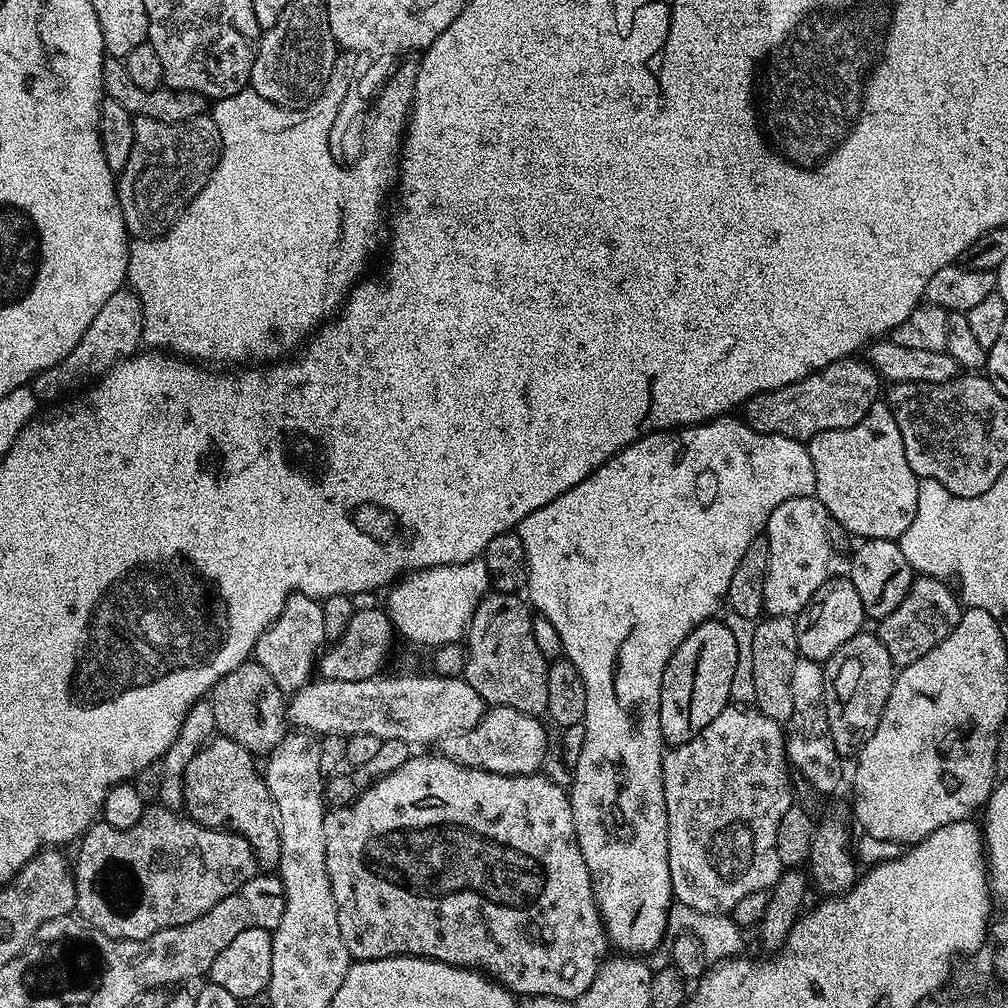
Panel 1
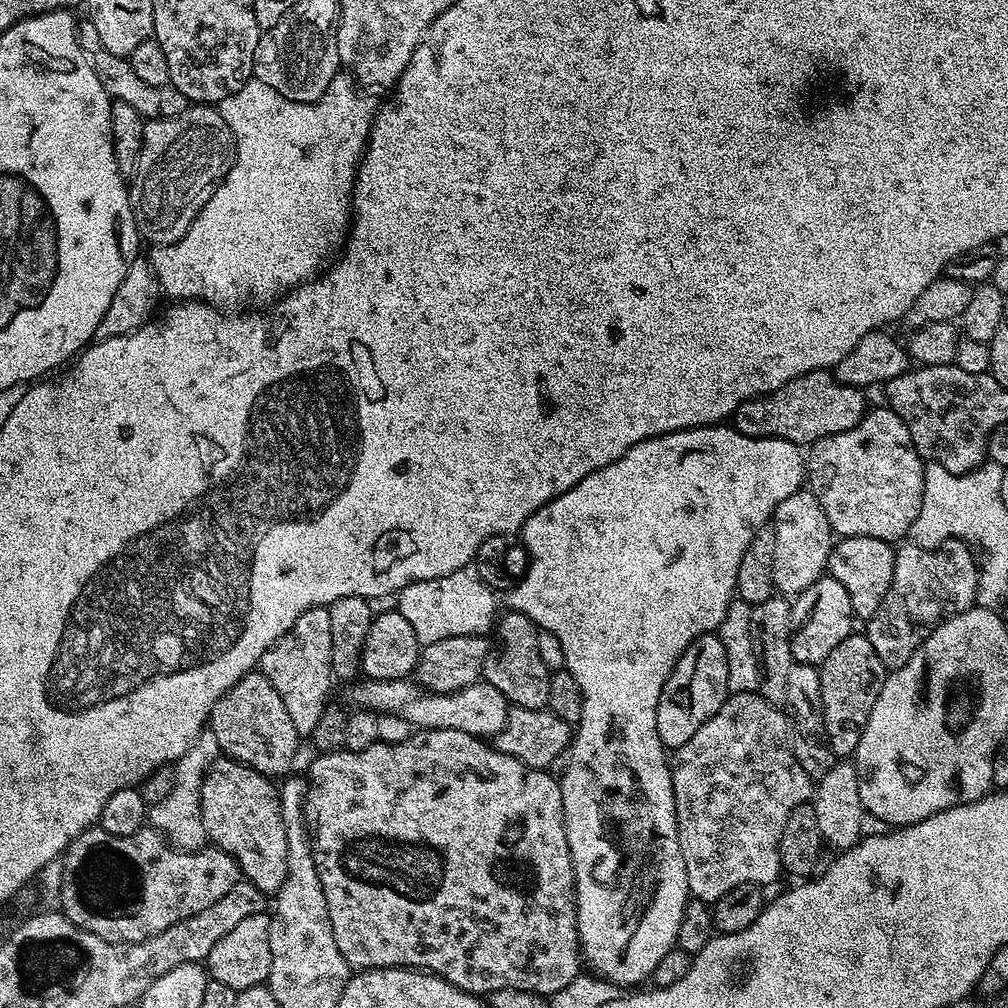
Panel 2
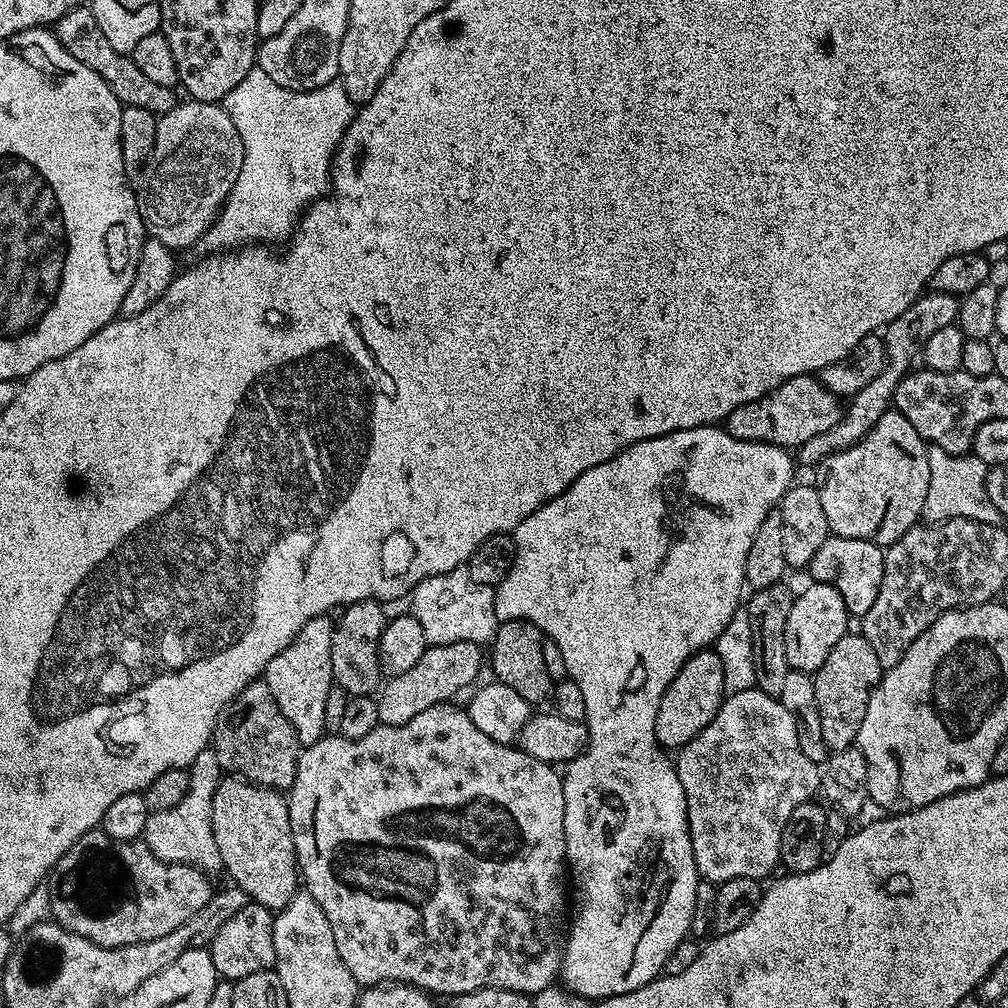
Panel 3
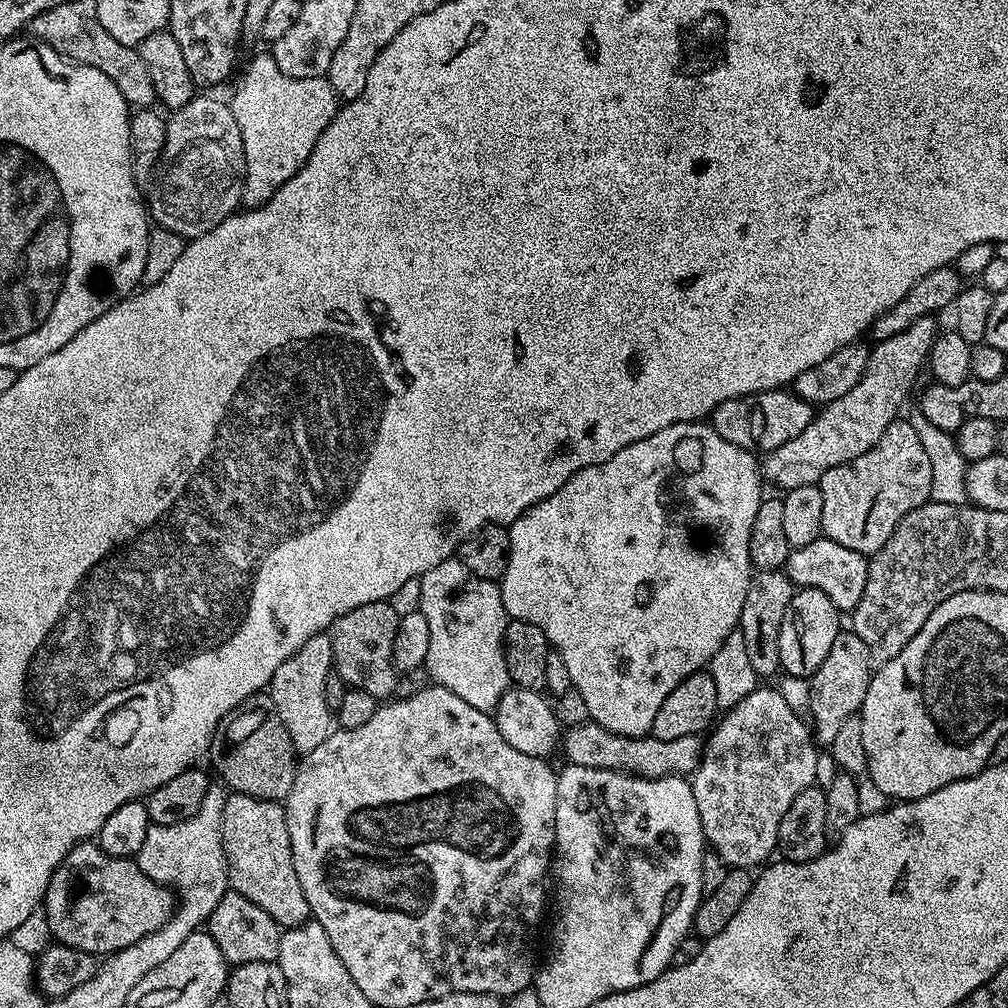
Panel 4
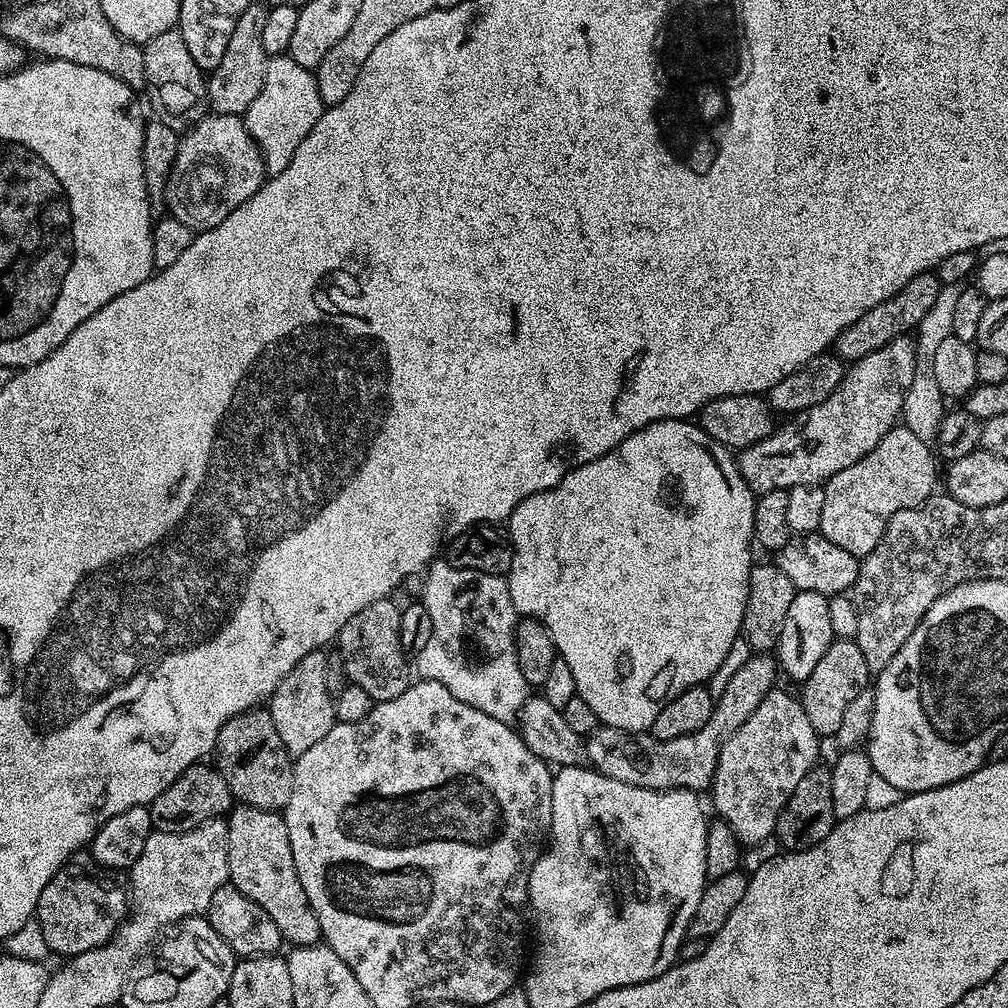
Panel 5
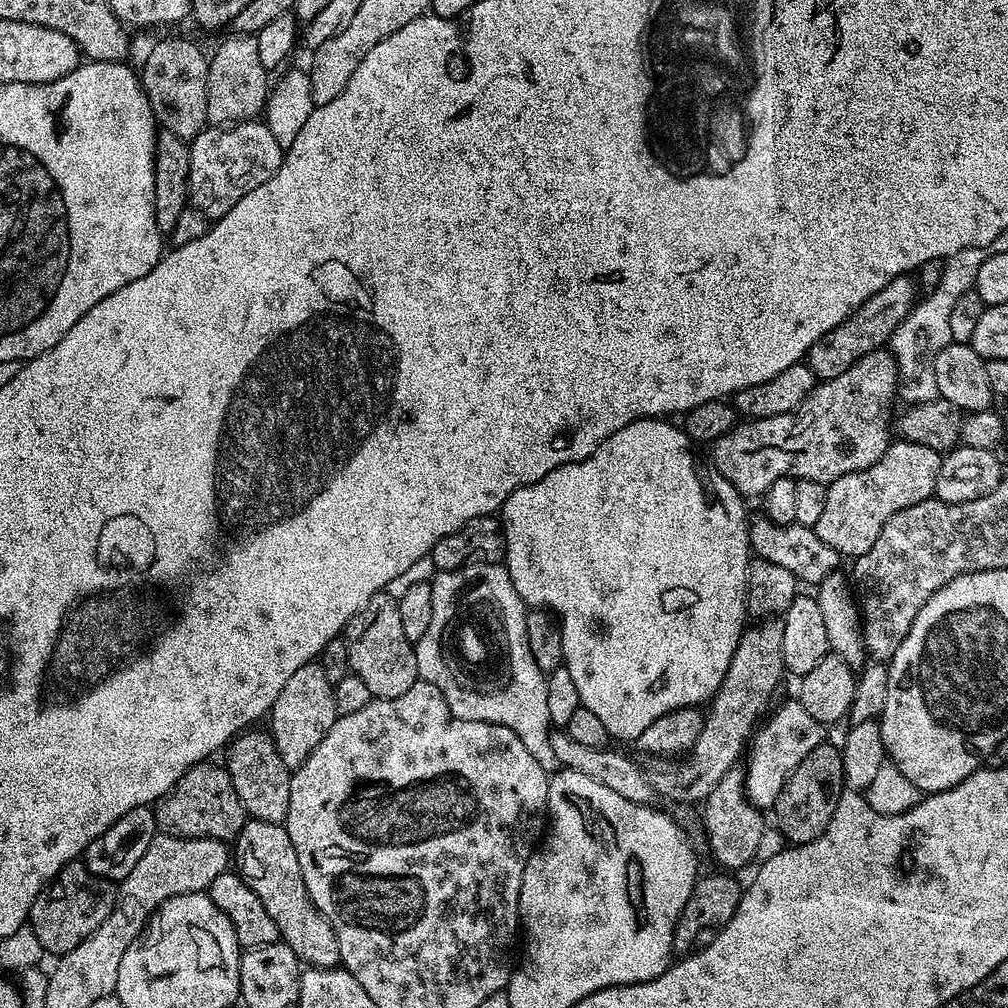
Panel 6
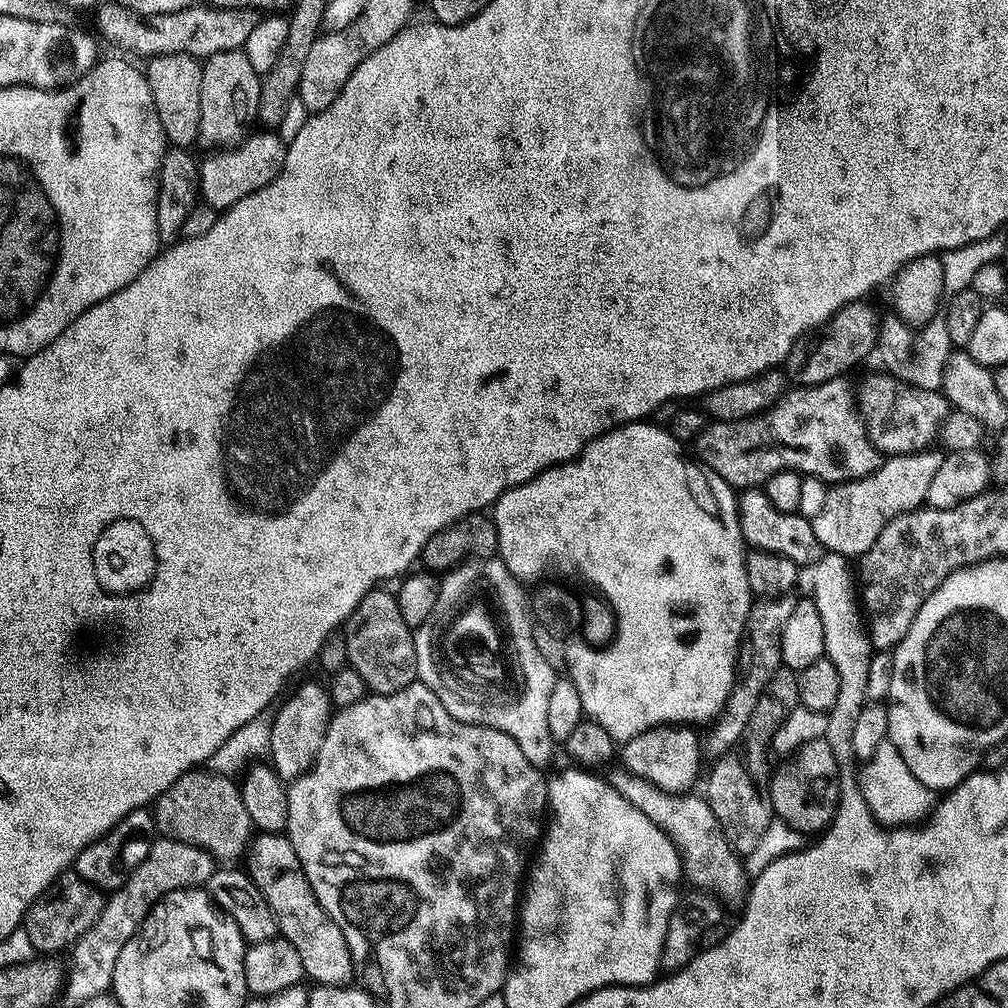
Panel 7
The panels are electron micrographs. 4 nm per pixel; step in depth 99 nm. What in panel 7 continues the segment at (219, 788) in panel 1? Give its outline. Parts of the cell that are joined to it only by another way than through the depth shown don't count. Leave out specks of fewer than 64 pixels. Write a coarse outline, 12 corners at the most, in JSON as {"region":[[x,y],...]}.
{"region":[[257,835],[248,877],[305,977],[351,985],[354,965],[287,835]]}

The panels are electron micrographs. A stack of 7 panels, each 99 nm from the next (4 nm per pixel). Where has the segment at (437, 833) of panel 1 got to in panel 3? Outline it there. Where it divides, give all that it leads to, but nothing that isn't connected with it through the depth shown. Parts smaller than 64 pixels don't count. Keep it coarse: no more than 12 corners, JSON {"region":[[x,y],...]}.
{"region":[[447,702],[301,751],[357,985],[535,994],[564,782]]}

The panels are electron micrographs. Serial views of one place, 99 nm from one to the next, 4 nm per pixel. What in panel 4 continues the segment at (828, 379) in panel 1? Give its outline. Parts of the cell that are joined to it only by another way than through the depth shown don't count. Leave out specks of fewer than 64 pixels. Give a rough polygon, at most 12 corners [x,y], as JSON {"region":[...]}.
{"region":[[788,390],[722,402],[718,438],[767,454],[812,421],[813,405]]}

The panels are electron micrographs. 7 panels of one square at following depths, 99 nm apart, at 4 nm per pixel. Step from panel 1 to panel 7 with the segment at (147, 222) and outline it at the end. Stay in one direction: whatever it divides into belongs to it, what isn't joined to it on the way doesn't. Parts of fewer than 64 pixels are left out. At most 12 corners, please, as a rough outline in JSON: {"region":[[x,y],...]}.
{"region":[[260,130],[199,161],[203,203],[226,210],[284,169],[285,141]]}

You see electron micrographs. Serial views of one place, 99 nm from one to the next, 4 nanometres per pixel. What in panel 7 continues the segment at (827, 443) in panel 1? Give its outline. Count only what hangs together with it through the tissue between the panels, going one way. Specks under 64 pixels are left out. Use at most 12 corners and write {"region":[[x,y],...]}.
{"region":[[943,451],[889,456],[831,485],[811,521],[821,546],[859,558],[921,507]]}

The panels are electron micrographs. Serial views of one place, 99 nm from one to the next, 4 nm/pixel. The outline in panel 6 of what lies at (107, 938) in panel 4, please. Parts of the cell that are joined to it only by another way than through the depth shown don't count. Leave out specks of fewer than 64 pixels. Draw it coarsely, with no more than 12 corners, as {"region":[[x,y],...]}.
{"region":[[66,865],[28,915],[59,958],[106,922],[113,881]]}

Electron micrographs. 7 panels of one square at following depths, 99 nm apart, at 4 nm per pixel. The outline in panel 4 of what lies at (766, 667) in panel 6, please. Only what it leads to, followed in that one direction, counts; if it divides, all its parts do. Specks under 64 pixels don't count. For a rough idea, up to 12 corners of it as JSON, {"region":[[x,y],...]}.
{"region":[[601,724],[562,736],[565,761],[641,780],[688,778],[700,736],[619,736]]}

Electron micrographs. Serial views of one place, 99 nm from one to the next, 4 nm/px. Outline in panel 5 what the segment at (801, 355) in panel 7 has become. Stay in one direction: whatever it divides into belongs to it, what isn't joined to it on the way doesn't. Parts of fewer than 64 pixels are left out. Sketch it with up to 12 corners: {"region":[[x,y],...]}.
{"region":[[935,271],[866,310],[834,345],[845,362],[909,335],[941,287]]}

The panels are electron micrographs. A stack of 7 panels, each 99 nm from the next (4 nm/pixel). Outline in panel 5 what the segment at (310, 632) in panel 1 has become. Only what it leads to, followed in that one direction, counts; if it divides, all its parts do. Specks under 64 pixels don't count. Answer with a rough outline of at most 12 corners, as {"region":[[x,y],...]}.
{"region":[[306,654],[267,710],[293,758],[337,724],[328,656]]}

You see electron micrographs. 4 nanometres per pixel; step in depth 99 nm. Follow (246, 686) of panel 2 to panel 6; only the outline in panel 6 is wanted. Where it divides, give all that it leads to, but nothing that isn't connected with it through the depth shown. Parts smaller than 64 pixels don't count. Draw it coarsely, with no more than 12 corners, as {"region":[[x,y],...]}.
{"region":[[267,731],[227,745],[251,819],[284,824],[292,772]]}

